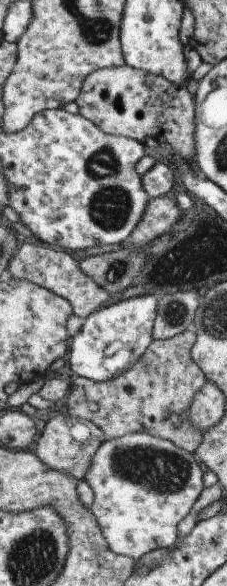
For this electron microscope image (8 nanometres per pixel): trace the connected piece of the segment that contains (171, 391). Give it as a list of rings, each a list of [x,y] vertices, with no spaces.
[[[191,329],[170,339],[151,340],[140,359],[121,375],[106,382],[80,377],[74,379],[66,391],[66,415],[94,423],[106,439],[143,432],[166,439],[179,449],[193,453],[200,445],[203,432],[192,427],[187,417],[188,405],[206,381],[190,358],[194,341]]]

